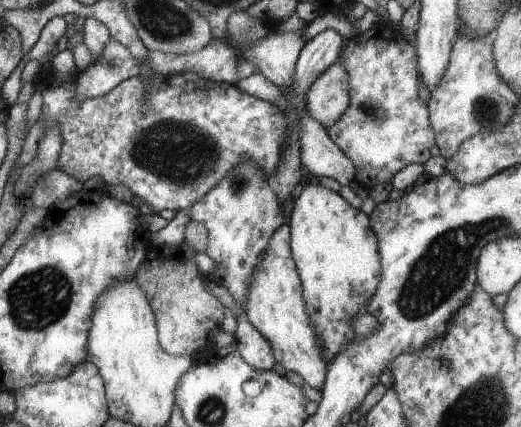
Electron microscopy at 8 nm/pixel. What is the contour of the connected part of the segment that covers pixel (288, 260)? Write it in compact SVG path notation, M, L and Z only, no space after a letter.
M285 222L270 238L267 254L250 282L244 308L249 322L271 343L276 362L295 372L319 391L323 388L328 366L323 360L319 336L305 310L302 282L290 247L290 224Z

